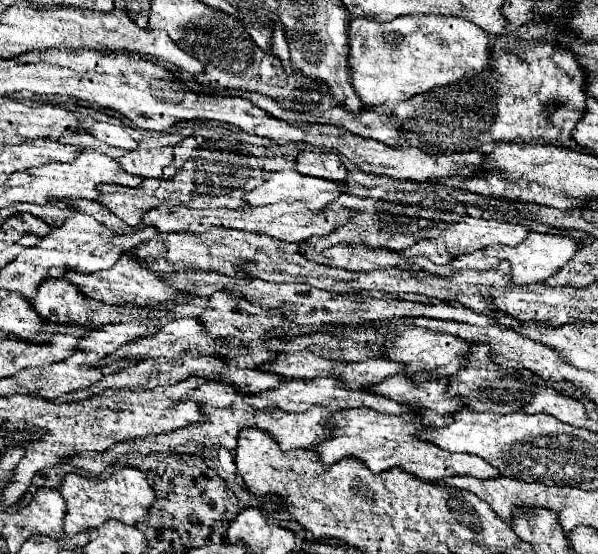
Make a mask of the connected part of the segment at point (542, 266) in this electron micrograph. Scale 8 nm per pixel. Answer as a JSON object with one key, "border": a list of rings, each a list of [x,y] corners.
{"border":[[[533,232],[521,246],[489,246],[483,250],[475,250],[473,254],[463,254],[451,262],[455,270],[465,270],[465,268],[477,268],[477,270],[489,270],[495,268],[499,262],[507,260],[511,264],[511,274],[515,284],[537,284],[543,282],[545,278],[551,278],[557,274],[563,266],[567,266],[575,252],[581,248],[581,242],[569,236],[553,236],[553,234],[539,234]]]}

